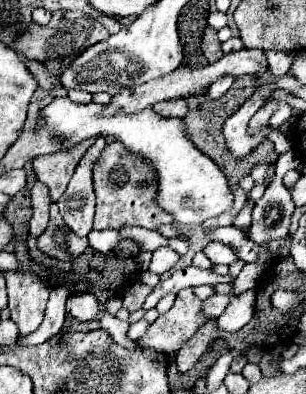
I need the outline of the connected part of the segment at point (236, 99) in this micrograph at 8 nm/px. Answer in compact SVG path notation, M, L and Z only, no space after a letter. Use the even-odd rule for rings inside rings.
M239 76L239 78L233 82L231 90L229 90L223 98L219 98L219 100L205 100L203 96L185 98L187 104L189 104L189 112L187 112L187 116L183 118L183 120L187 122L187 136L191 138L191 142L193 142L201 152L205 152L205 154L223 170L223 174L229 178L231 184L239 184L241 178L247 176L247 174L251 174L251 170L253 170L259 162L275 162L275 160L277 160L273 142L269 142L269 140L263 140L263 142L257 146L257 150L253 150L251 156L247 156L247 158L231 158L231 154L227 154L227 148L223 146L223 136L221 136L221 126L223 126L223 122L225 122L247 98L251 98L251 94L253 94L253 78L251 78L251 76Z

